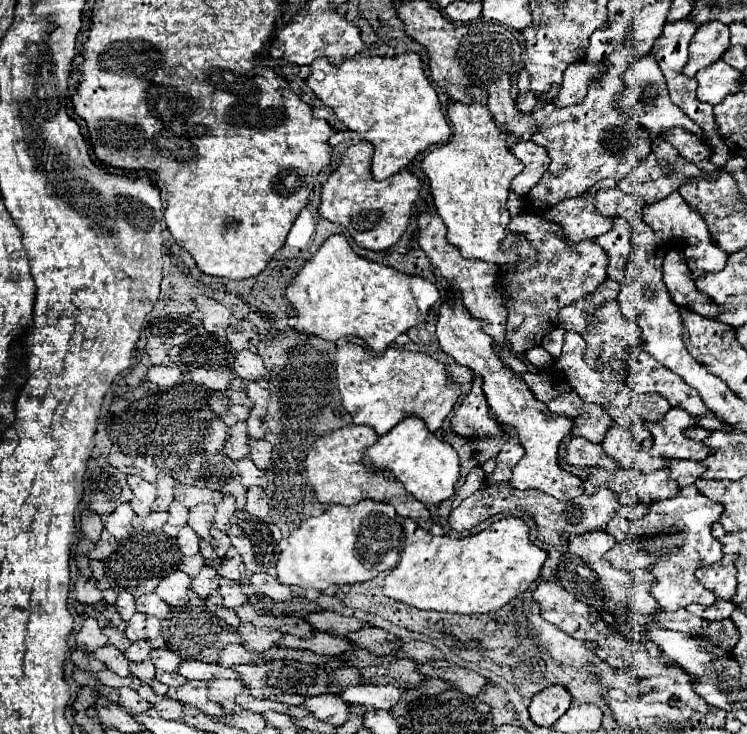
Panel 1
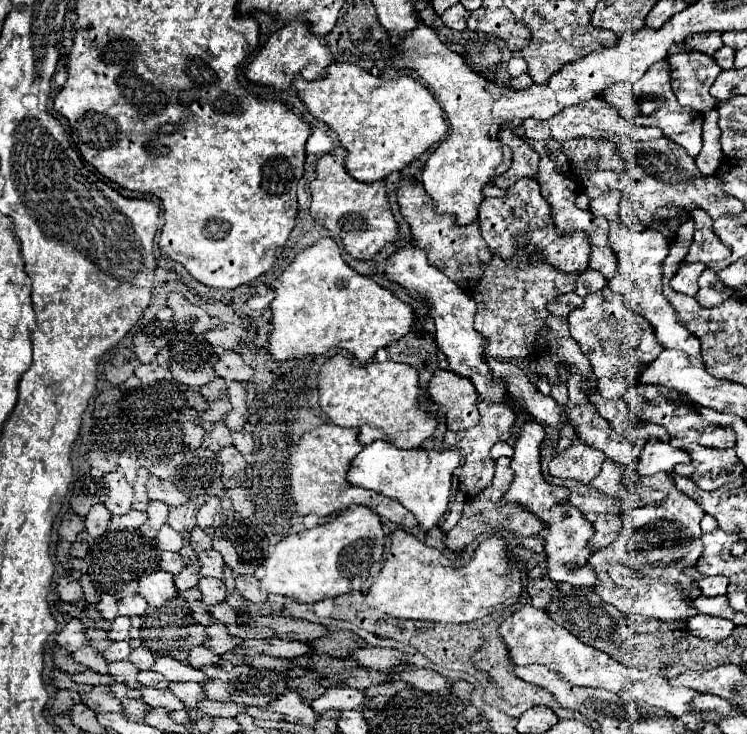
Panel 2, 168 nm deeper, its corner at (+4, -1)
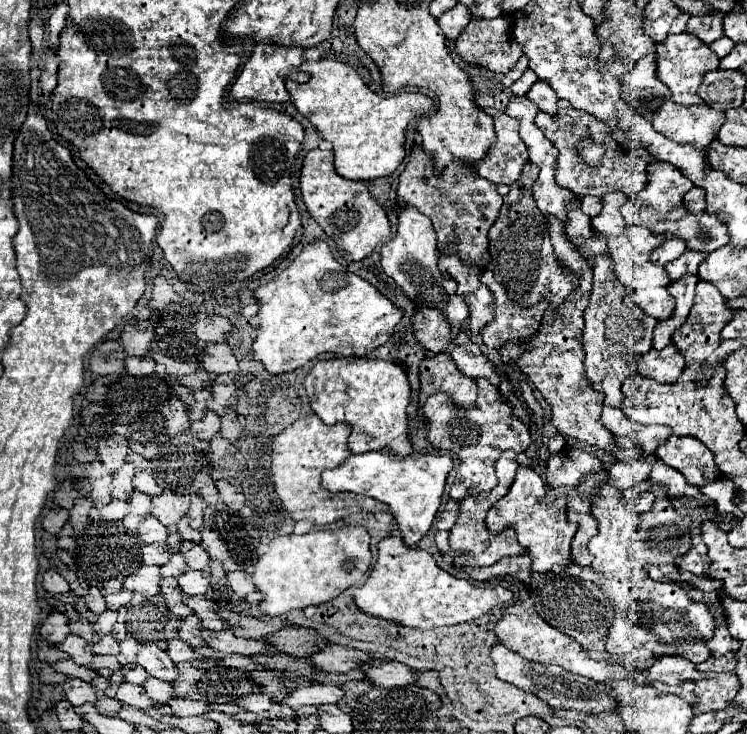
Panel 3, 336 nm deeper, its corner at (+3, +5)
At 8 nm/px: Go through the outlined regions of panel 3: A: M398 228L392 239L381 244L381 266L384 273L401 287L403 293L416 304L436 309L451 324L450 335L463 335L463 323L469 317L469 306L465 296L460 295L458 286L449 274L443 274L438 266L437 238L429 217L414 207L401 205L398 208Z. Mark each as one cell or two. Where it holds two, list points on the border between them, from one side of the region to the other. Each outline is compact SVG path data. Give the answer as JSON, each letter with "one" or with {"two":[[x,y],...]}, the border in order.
{"A":"one"}

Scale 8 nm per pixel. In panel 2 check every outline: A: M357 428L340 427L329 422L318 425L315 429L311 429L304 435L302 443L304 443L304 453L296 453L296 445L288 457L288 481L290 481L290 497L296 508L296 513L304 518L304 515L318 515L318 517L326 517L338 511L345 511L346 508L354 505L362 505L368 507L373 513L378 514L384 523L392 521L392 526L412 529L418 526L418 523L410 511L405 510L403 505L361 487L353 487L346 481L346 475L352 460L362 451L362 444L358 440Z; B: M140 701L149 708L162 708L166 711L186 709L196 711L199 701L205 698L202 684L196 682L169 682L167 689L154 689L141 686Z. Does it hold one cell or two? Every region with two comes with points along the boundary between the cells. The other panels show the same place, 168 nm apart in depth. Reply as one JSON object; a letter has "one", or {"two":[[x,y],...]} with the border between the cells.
{"A":"one","B":{"two":[[166,689],[177,698],[185,708]]}}

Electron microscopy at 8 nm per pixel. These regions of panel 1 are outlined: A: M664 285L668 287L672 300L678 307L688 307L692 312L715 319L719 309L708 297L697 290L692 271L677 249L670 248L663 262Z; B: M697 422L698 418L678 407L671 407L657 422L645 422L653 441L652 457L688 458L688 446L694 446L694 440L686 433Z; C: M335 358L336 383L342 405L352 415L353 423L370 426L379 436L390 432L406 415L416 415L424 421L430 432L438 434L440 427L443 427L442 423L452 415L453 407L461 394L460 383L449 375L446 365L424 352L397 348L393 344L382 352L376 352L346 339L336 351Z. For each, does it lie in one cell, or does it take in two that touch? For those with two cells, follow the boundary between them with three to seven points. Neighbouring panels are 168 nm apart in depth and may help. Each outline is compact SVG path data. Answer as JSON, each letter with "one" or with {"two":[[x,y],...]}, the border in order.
{"A":"one","B":"one","C":"one"}

